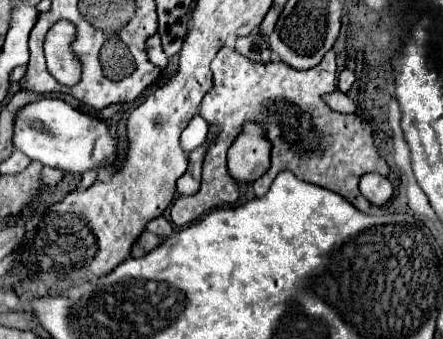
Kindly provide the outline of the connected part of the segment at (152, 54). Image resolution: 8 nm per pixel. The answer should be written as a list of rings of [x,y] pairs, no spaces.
[[[159,33],[147,41],[147,55],[149,55],[149,61],[155,63],[155,65],[161,67],[161,69],[169,63],[169,57],[163,53],[163,47],[161,47],[161,37],[159,37]]]

